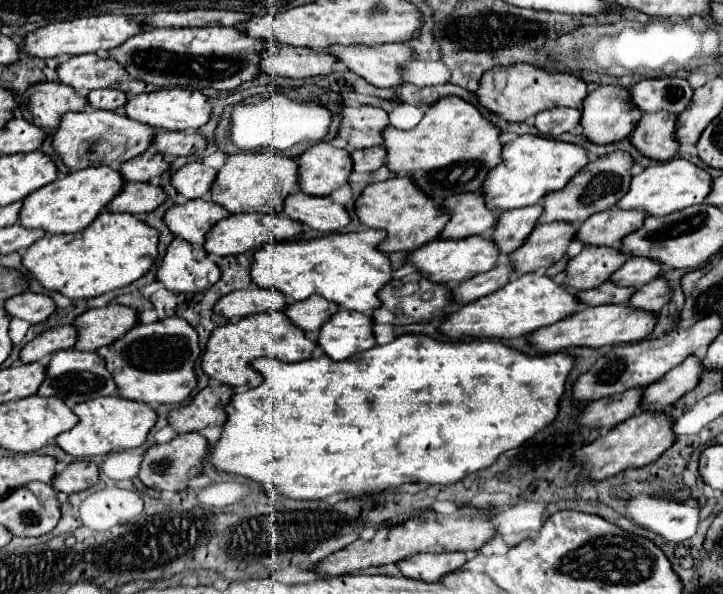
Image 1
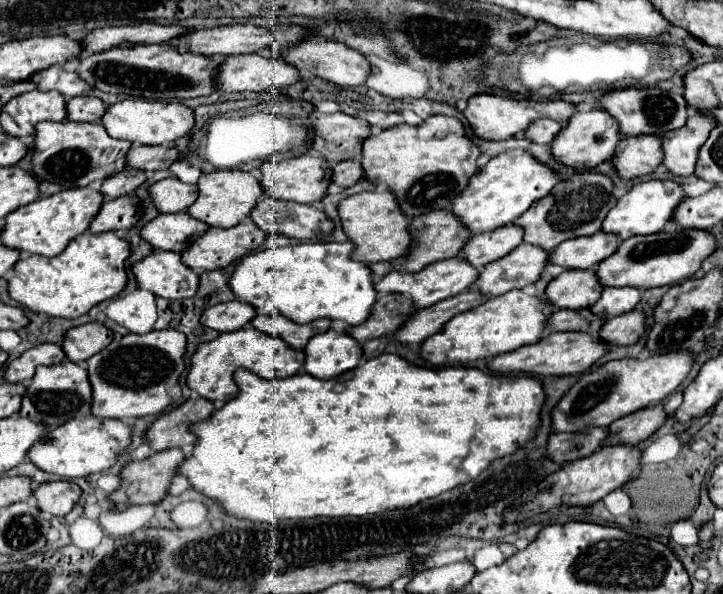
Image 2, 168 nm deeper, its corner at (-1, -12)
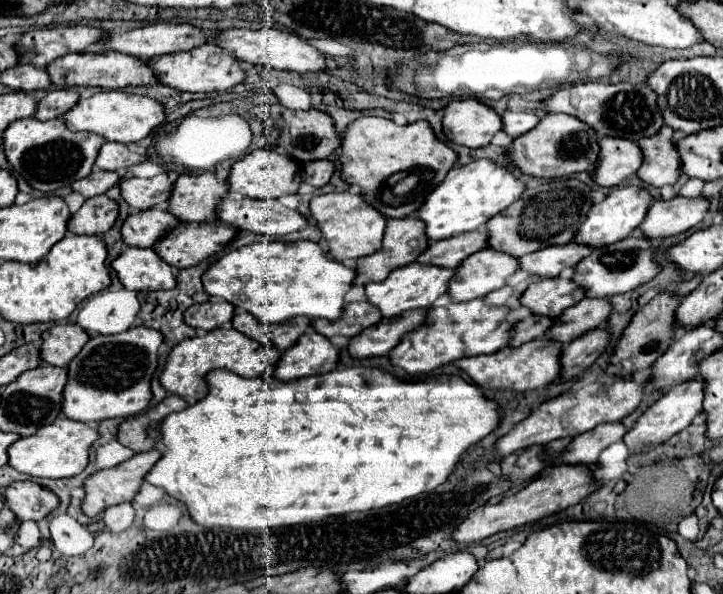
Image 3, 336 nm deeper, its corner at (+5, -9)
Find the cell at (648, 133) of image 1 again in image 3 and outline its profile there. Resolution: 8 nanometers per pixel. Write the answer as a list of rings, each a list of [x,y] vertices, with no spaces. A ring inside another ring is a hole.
[[[602,137],[598,145],[600,153],[594,169],[594,181],[602,187],[618,187],[642,165],[642,151],[634,141]]]

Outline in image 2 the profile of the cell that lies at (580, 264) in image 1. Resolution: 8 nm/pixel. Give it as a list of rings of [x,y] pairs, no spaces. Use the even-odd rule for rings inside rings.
[[[570,268],[548,284],[546,296],[558,308],[590,308],[602,290],[604,286],[594,270]]]

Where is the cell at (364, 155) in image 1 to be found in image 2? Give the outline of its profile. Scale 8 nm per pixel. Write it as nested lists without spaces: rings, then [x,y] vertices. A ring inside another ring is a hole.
[[[346,160],[346,162],[338,162],[334,168],[334,178],[332,182],[338,186],[354,186],[358,180],[364,178],[364,170],[362,164],[358,160]]]

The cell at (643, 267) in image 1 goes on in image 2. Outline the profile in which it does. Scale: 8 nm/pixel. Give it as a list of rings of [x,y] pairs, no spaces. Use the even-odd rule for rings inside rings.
[[[604,288],[600,300],[590,308],[594,314],[606,314],[610,318],[630,312],[638,306],[642,292],[638,288]]]

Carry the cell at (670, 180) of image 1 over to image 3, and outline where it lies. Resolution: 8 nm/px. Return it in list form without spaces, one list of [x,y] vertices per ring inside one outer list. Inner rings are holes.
[[[616,187],[612,189],[606,199],[598,205],[590,207],[590,213],[586,215],[586,221],[578,227],[578,233],[574,233],[574,243],[578,245],[588,245],[588,247],[602,247],[602,245],[612,245],[614,241],[620,241],[628,237],[646,217],[648,207],[652,205],[652,197],[646,189],[640,187]]]

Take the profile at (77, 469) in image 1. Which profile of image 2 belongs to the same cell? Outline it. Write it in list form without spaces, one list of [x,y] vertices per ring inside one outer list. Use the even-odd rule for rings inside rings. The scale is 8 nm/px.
[[[60,480],[60,482],[46,482],[34,490],[36,504],[42,512],[50,512],[54,516],[64,516],[72,510],[78,502],[82,488],[74,482]]]

